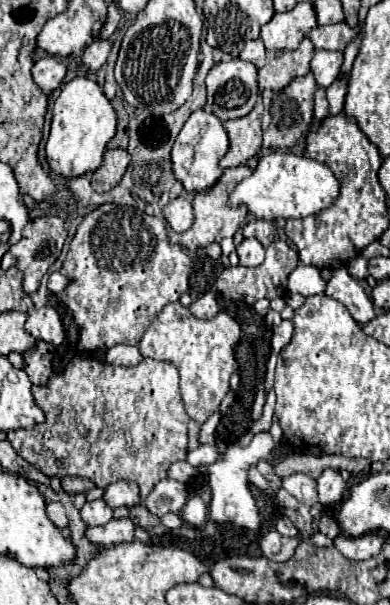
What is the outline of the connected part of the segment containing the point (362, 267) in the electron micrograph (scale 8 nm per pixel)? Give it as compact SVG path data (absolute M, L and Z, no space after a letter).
M362 256L350 260L346 268L348 268L348 272L350 272L354 278L358 278L358 280L364 280L364 278L368 276L368 262L366 262L366 258L362 258Z

